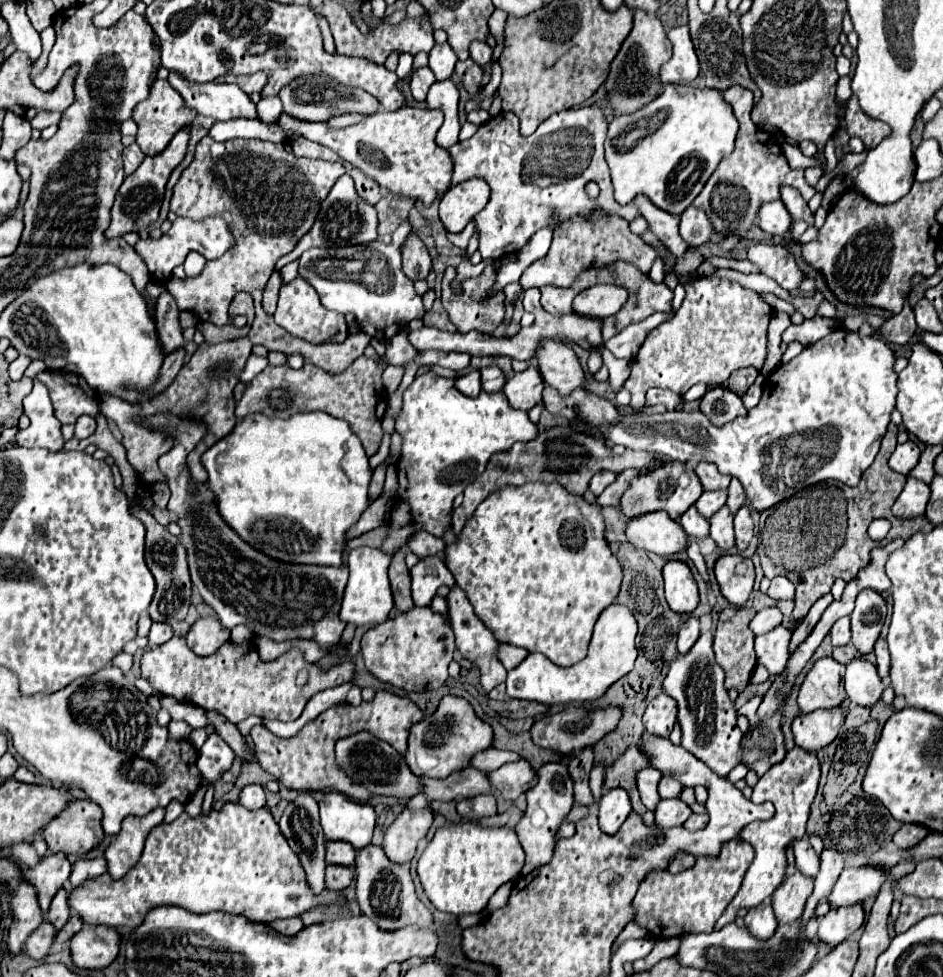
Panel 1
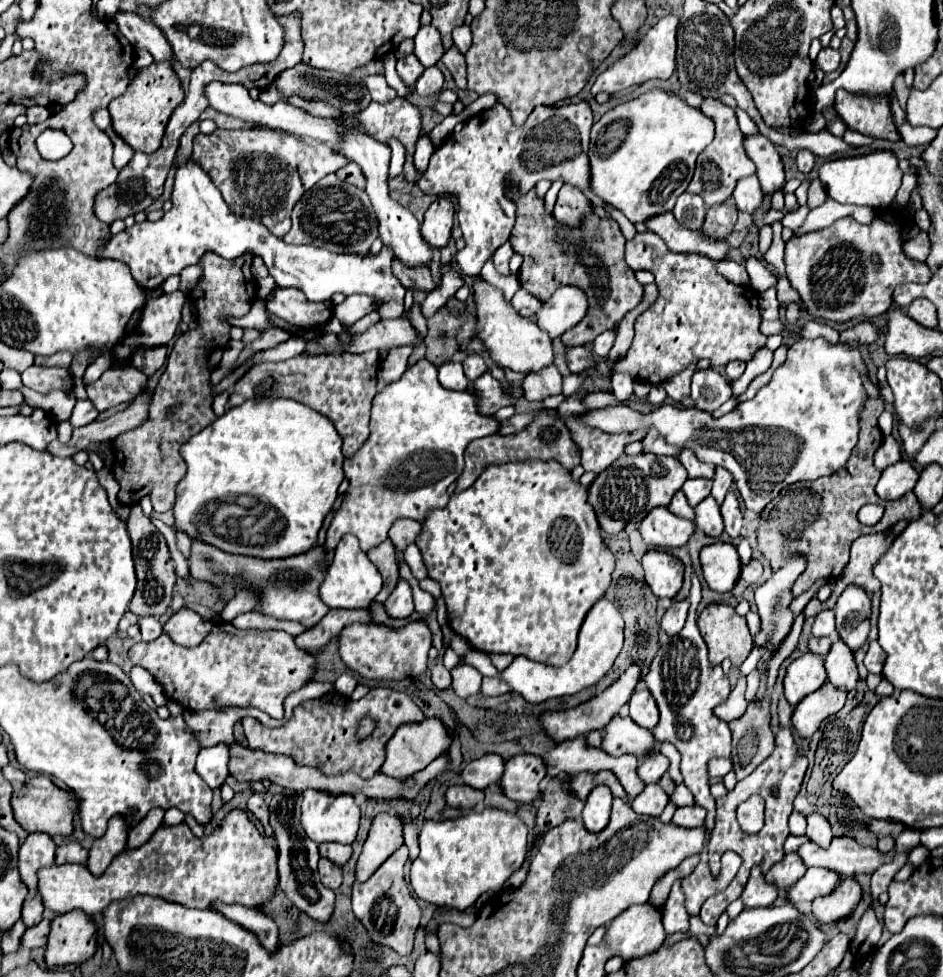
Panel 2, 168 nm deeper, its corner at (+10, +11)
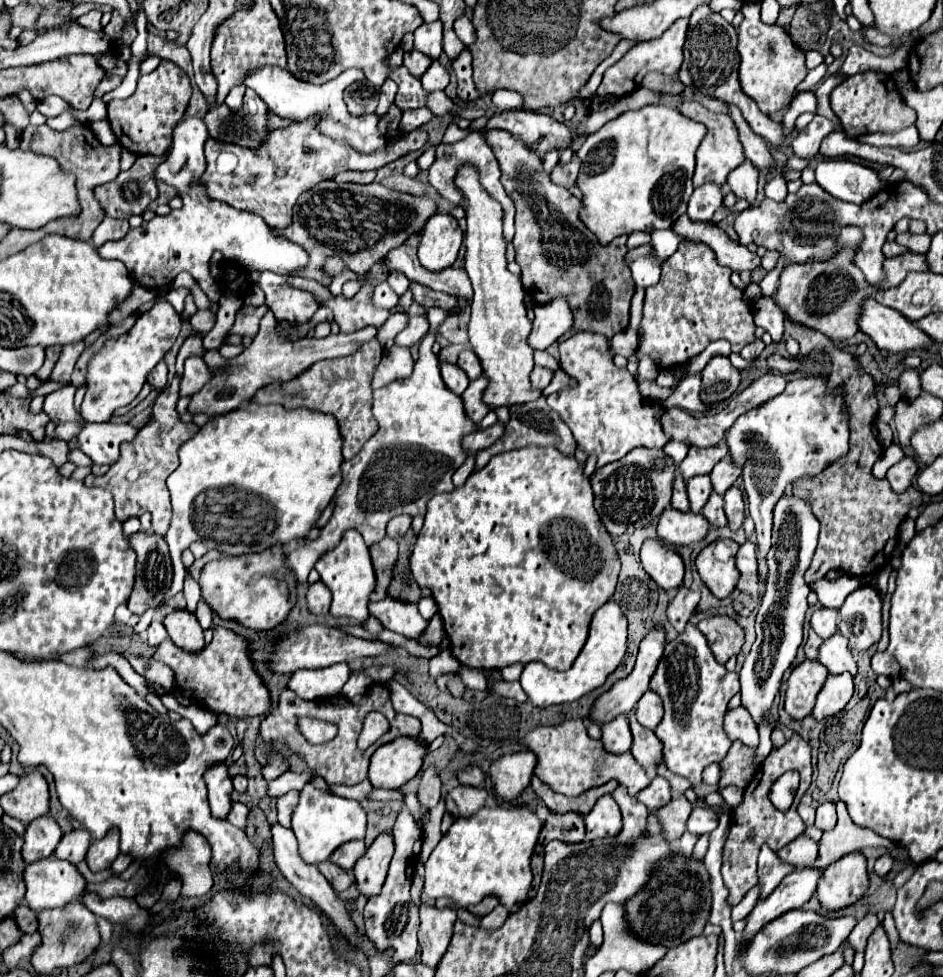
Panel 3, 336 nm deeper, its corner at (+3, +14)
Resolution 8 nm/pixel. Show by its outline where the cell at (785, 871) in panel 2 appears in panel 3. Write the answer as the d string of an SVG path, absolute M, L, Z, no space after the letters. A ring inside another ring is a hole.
M801 835L779 849L777 855L781 861L787 861L795 867L809 867L817 859L817 843L811 837Z

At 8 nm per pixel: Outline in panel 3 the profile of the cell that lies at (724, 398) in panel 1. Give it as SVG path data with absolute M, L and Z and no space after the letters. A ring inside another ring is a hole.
M715 355L705 365L701 375L703 375L703 385L701 385L703 403L719 403L729 399L737 391L741 381L739 371L723 355Z

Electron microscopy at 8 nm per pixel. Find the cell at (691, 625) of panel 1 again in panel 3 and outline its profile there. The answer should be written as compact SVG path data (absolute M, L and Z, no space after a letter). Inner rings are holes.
M683 585L677 589L677 593L673 595L673 599L669 601L667 617L669 617L671 625L673 625L679 633L683 633L683 629L685 629L691 613L695 611L697 603L699 603L699 593L693 591L693 589L687 589L687 587L683 587Z

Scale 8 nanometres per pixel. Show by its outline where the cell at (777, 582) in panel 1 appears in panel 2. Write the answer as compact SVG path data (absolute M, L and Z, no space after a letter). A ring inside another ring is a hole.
M750 560L750 564L742 566L742 574L740 574L748 584L756 584L758 578L762 576L762 564L760 560Z

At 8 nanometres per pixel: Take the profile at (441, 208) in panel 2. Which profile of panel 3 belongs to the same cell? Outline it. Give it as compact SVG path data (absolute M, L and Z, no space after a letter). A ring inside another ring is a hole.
M435 215L427 221L421 243L419 243L419 261L427 271L439 273L451 267L459 255L463 241L463 231L459 229L455 217Z

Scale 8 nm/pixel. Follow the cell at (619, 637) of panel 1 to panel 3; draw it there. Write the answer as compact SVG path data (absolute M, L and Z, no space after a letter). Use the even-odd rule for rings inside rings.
M607 601L593 615L587 643L581 649L579 657L575 659L573 667L569 671L555 671L547 669L543 663L525 665L525 671L521 675L521 687L527 693L527 697L531 697L531 703L537 707L551 707L577 701L605 683L609 673L613 673L621 665L625 651L627 651L627 619L615 601Z

